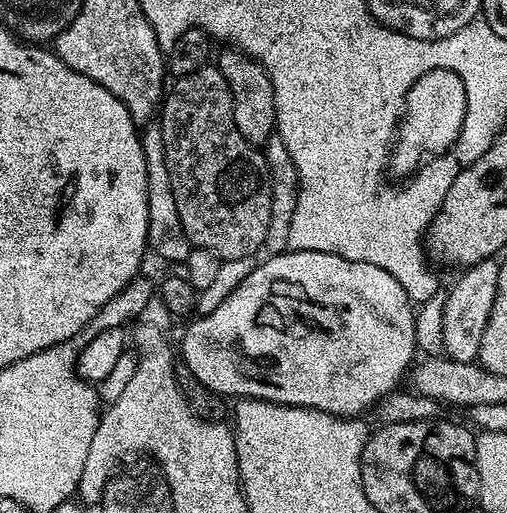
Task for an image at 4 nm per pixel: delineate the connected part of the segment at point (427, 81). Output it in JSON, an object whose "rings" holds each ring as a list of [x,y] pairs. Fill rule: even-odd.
{"rings":[[[443,68],[428,70],[428,74],[418,78],[406,95],[396,129],[396,139],[388,156],[389,171],[402,176],[398,178],[409,178],[422,167],[428,154],[449,150],[458,140],[465,113],[466,91],[460,74]]]}

